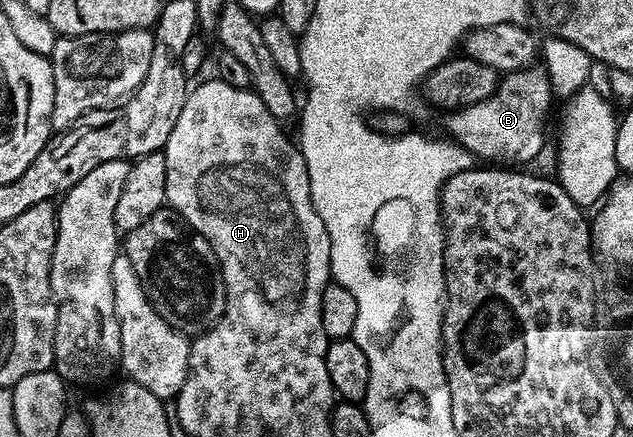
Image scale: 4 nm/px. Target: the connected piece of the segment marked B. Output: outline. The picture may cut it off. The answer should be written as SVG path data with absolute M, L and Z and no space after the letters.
M541 65L517 70L499 81L498 90L488 100L453 111L446 122L450 129L449 137L475 159L503 158L506 164L530 162L541 152L546 142L546 134L542 129L550 114L550 101L555 101L555 98L549 76Z

